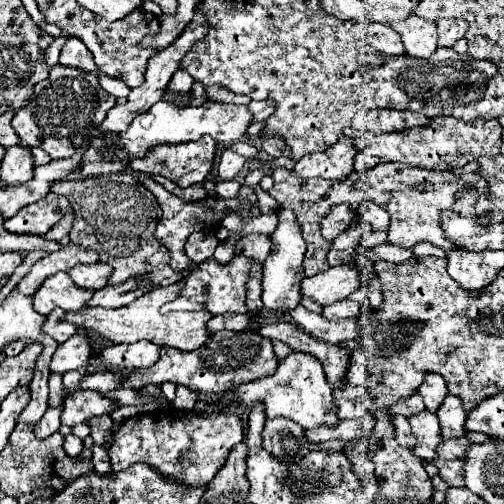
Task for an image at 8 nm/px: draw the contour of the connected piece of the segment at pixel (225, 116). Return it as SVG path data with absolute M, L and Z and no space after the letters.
M164 100L156 102L146 114L134 118L130 128L124 134L104 134L92 142L92 146L84 152L84 162L80 168L82 178L100 176L100 174L114 174L128 168L128 162L134 158L144 158L146 152L156 144L180 144L190 140L200 140L202 136L210 134L218 142L240 142L246 136L248 126L252 124L252 114L246 106L236 104L218 104L206 102L198 108L176 108Z

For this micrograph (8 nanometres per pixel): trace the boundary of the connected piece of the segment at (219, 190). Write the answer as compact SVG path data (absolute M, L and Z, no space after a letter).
M238 180L218 181L214 188L216 196L224 199L235 198L238 190L240 190L240 182Z

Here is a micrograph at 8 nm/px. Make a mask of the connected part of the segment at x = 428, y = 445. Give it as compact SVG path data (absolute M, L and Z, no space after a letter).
M424 410L424 412L416 414L416 416L410 416L408 422L410 422L412 432L416 436L414 454L420 456L420 458L424 458L424 460L436 458L436 446L442 442L436 414Z

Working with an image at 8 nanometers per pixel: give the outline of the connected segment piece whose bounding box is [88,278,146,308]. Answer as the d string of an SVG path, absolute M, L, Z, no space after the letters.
M130 278L128 282L120 286L104 286L94 292L92 300L88 300L88 306L104 306L104 308L122 308L130 302L134 302L138 296L142 296L146 290L136 288L140 278Z

